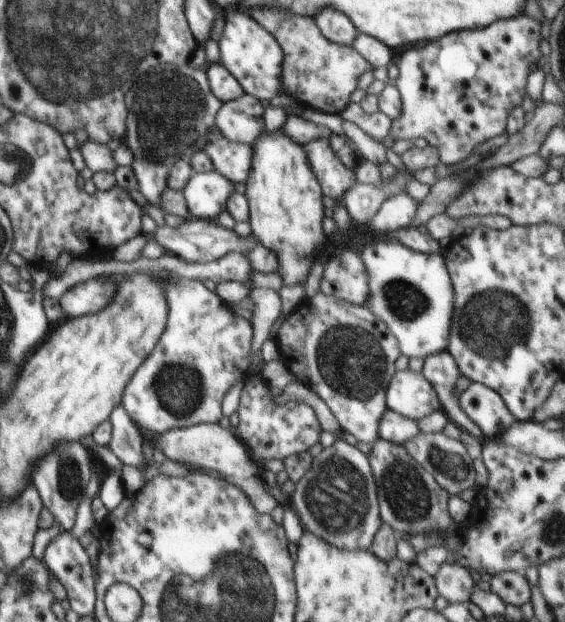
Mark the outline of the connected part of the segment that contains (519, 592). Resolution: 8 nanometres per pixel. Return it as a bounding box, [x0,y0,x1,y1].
[489,570,532,606]

